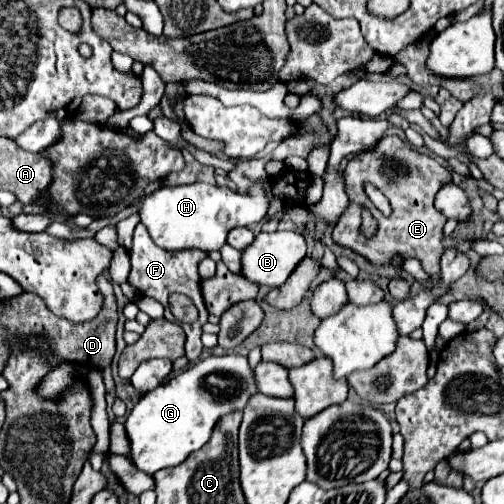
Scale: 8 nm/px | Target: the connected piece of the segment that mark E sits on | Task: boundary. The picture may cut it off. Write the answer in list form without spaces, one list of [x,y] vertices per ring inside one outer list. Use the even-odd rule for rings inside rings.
[[[383,136],[373,150],[357,154],[347,164],[343,176],[345,176],[347,194],[351,198],[351,204],[343,212],[343,216],[337,222],[337,226],[333,228],[333,242],[343,246],[343,248],[353,250],[355,254],[363,256],[367,262],[371,262],[375,266],[393,264],[395,256],[401,258],[401,266],[403,266],[405,260],[417,258],[417,260],[421,260],[423,270],[429,276],[437,278],[439,270],[441,270],[439,268],[439,258],[443,254],[443,240],[445,240],[443,226],[445,226],[447,218],[435,210],[433,198],[443,186],[451,184],[449,170],[445,170],[441,164],[437,164],[437,160],[433,160],[431,156],[425,156],[425,154],[413,150],[401,138]],[[367,182],[377,186],[389,198],[391,208],[393,208],[391,216],[383,216],[373,206],[373,202],[369,200],[369,196],[363,190],[363,186]],[[361,206],[367,206],[371,210],[371,214],[377,218],[377,222],[379,222],[377,236],[371,238],[371,240],[361,238],[361,234],[359,234]]]

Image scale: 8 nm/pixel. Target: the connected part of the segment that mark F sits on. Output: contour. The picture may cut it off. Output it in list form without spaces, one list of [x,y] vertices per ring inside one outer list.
[[[137,224],[135,234],[133,234],[133,246],[129,250],[129,260],[131,260],[131,272],[129,272],[129,284],[143,296],[149,296],[157,302],[161,302],[165,306],[165,318],[173,320],[173,314],[167,308],[167,296],[171,292],[179,292],[185,294],[193,300],[193,304],[199,310],[199,320],[193,324],[181,324],[185,334],[187,334],[187,342],[185,342],[185,352],[189,362],[195,362],[203,350],[201,344],[201,326],[207,322],[207,308],[203,304],[203,298],[199,294],[199,274],[197,274],[197,264],[205,258],[207,254],[203,254],[203,250],[179,250],[179,252],[167,252],[159,246],[155,246],[155,242],[151,242],[151,236],[147,234],[147,228],[143,224]]]

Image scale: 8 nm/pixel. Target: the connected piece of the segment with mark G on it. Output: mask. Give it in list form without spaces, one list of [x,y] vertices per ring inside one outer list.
[[[227,354],[221,358],[209,356],[207,360],[197,362],[165,382],[165,386],[141,396],[141,400],[133,406],[125,420],[125,432],[131,448],[129,462],[145,474],[177,466],[187,458],[187,454],[199,450],[207,442],[215,422],[223,414],[243,410],[247,398],[255,392],[253,370],[249,368],[247,358]]]

